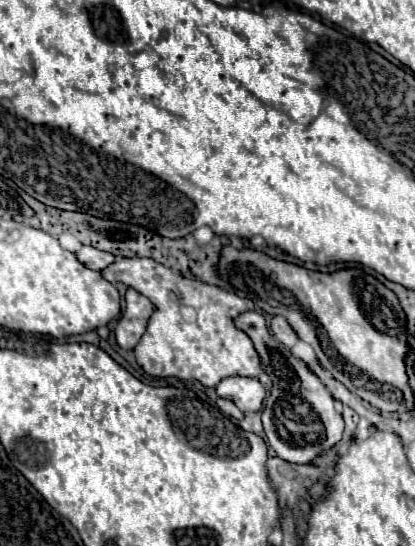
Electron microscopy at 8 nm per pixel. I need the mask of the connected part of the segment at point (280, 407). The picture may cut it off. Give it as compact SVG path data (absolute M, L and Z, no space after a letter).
M244 311L236 317L234 323L252 339L254 349L258 351L262 365L272 379L272 391L266 397L266 409L262 411L262 423L268 443L274 447L276 455L288 463L314 463L320 453L332 449L342 439L344 419L326 385L302 361L292 357L288 347L282 347L282 343L278 343L270 335L264 315L256 313L258 311Z

